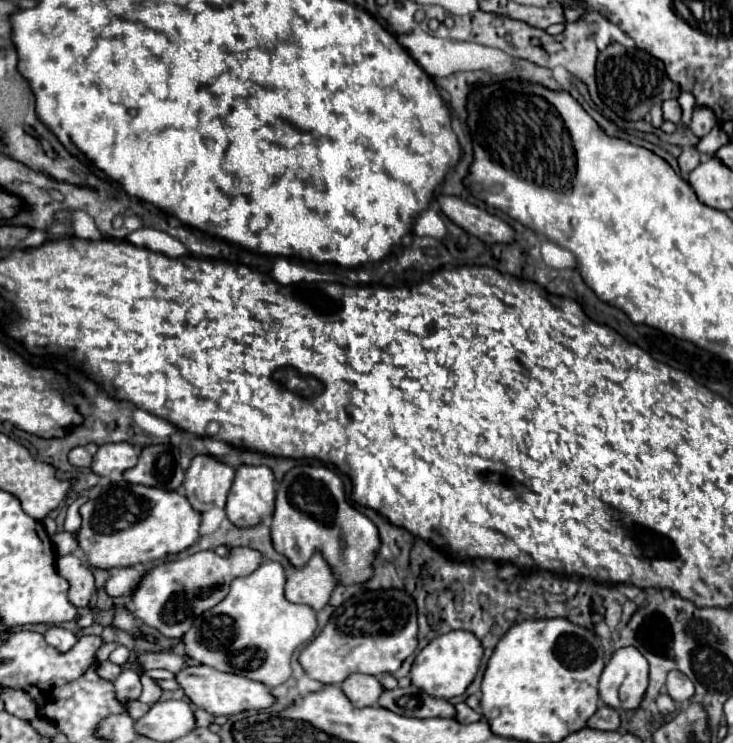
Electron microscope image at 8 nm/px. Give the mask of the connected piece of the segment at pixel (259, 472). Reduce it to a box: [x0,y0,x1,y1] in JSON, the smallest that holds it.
[227,466,275,528]

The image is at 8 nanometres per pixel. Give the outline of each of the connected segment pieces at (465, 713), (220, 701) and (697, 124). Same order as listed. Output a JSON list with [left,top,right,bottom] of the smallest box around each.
[[455,702,481,724],[175,664,275,716],[689,108,715,138]]

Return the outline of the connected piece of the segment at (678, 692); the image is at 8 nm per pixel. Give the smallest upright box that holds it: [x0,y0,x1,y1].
[667,672,695,702]

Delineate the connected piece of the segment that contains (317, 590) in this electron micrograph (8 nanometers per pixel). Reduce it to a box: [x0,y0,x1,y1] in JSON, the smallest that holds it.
[285,552,335,610]

